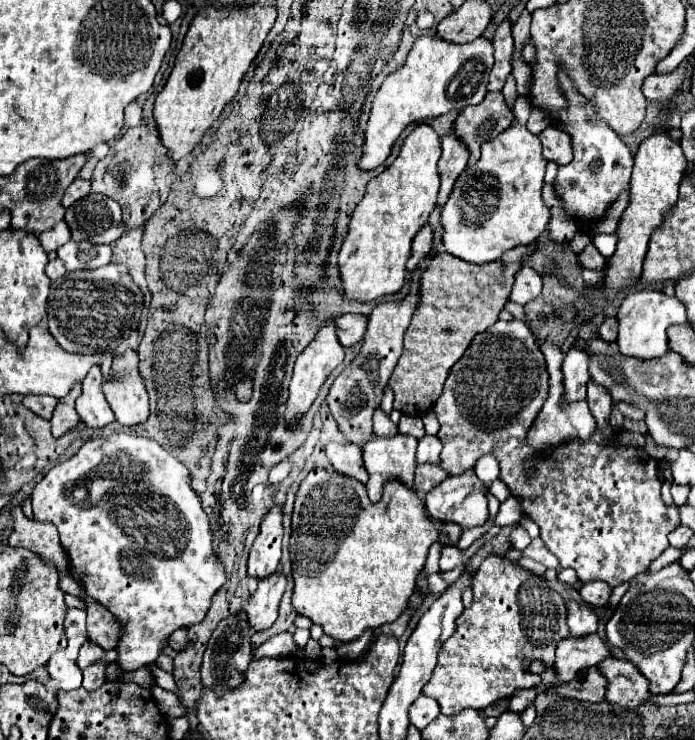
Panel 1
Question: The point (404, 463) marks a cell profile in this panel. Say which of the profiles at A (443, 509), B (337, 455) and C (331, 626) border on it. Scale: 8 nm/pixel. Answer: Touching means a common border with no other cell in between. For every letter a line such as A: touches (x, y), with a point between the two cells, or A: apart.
A: apart
B: touches (364, 465)
C: touches (382, 488)

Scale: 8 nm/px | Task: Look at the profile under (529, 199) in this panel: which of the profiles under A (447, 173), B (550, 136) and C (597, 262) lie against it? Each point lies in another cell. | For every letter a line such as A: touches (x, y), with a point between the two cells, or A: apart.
A: touches (453, 186)
B: touches (541, 149)
C: apart

